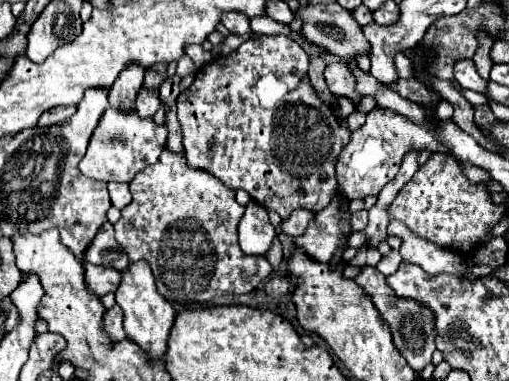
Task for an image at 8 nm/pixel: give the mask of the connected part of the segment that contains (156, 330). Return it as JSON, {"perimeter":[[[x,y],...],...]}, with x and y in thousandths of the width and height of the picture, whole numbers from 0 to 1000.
{"perimeter":[[[289,685],[257,690],[253,706],[242,711],[242,732],[234,743],[234,759],[226,764],[226,780],[230,780],[230,801],[246,822],[242,848],[246,848],[250,885],[285,921],[293,948],[320,942],[328,927],[328,890],[344,848],[344,816],[340,816],[340,801],[316,769],[308,769],[305,727]]]}

